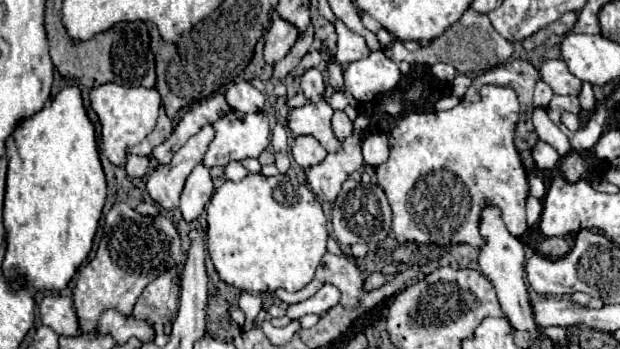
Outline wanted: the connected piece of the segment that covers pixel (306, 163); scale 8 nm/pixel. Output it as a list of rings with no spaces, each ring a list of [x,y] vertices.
[[[296,137],[290,153],[292,153],[294,161],[300,167],[304,167],[304,169],[320,165],[324,161],[324,157],[326,157],[324,147],[316,139],[312,139],[312,137]]]

